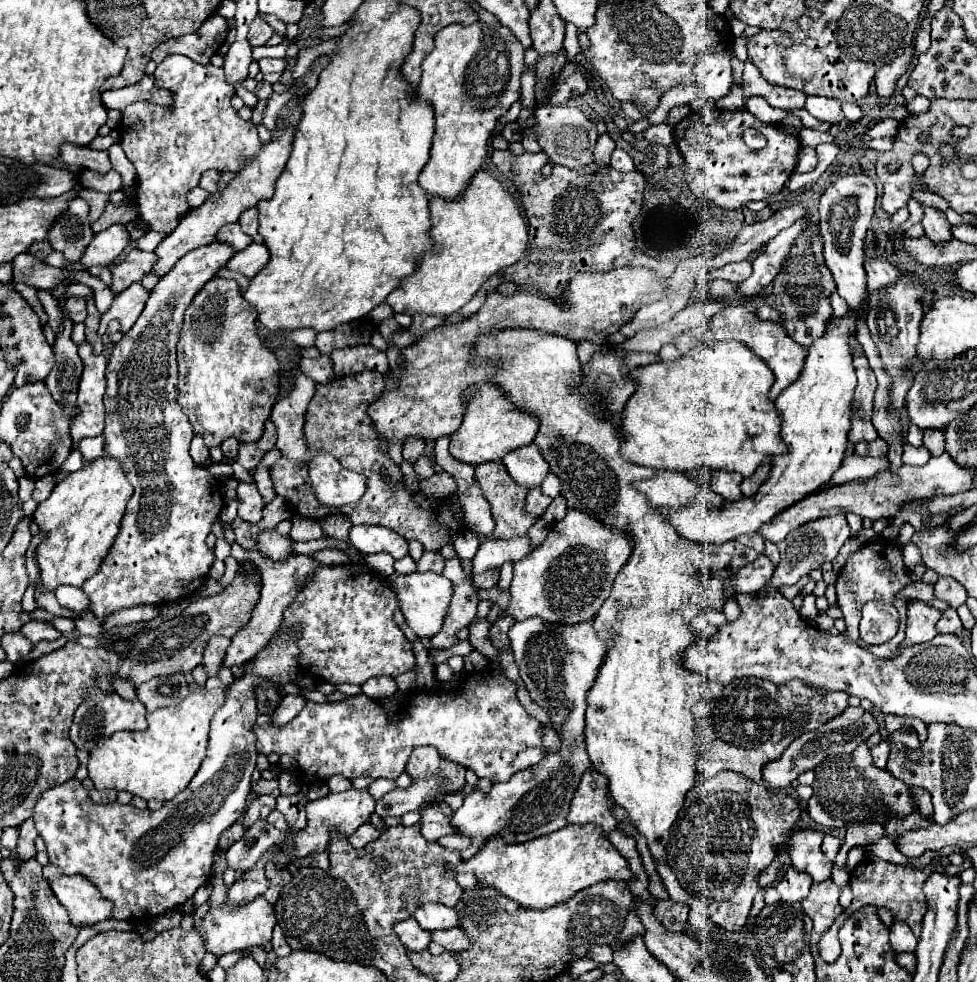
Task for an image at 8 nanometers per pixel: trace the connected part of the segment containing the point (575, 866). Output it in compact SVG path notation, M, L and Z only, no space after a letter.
M568 824L550 836L540 836L538 840L528 840L526 844L506 844L502 836L492 836L484 844L482 852L474 854L468 862L460 862L456 870L476 874L480 882L498 888L498 892L526 908L542 910L558 902L566 902L576 892L592 884L604 880L632 880L634 874L630 872L628 862L614 846L610 846L608 852L608 846L610 844L602 828L594 824Z

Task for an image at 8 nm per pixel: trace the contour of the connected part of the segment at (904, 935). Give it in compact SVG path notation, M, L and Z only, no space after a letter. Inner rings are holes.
M894 920L890 928L890 946L896 952L914 952L918 944L918 938L912 934L910 926L902 920Z

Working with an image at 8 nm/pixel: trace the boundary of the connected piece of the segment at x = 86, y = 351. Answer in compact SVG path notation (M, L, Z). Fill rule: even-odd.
M88 342L80 344L80 358L84 360L84 372L78 386L78 400L76 406L82 410L80 416L74 418L72 424L72 442L80 442L82 438L100 436L104 430L104 370L106 370L106 358L94 356Z

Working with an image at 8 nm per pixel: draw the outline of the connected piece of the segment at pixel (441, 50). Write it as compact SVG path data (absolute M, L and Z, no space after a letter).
M474 22L468 26L448 24L436 34L434 50L422 62L422 80L418 86L420 98L428 100L436 110L436 130L430 148L430 160L420 172L418 184L430 196L456 198L466 188L474 172L480 170L486 152L490 132L496 126L496 120L508 112L508 108L520 98L520 74L524 68L524 48L516 36L504 24L496 22L492 26L484 22Z

